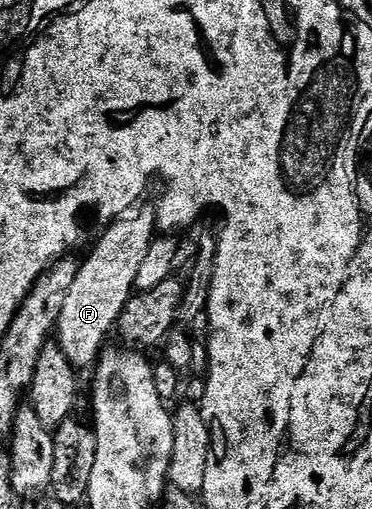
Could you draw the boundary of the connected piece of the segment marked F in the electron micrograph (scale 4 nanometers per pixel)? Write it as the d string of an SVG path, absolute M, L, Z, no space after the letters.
M137 212L119 218L107 227L110 229L99 238L90 257L79 263L75 282L68 290L58 320L56 343L64 350L68 362L72 362L79 370L97 365L98 357L107 347L106 339L110 332L112 336L124 306L135 291L136 273L148 254L150 244L156 239L155 213Z

